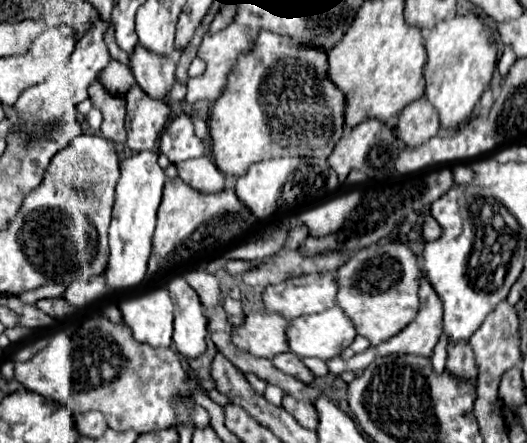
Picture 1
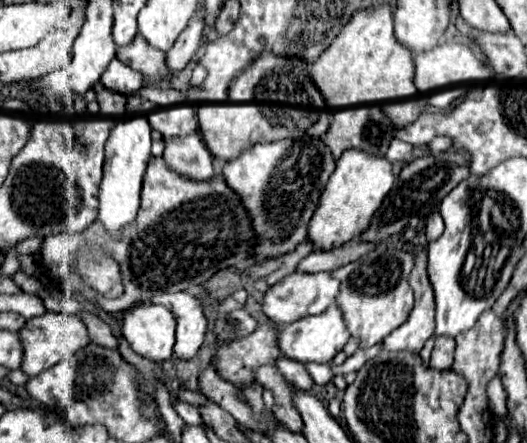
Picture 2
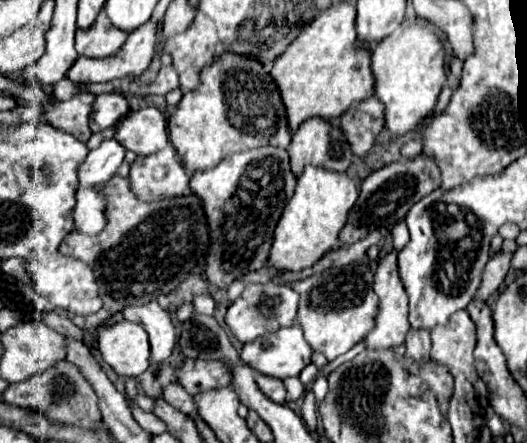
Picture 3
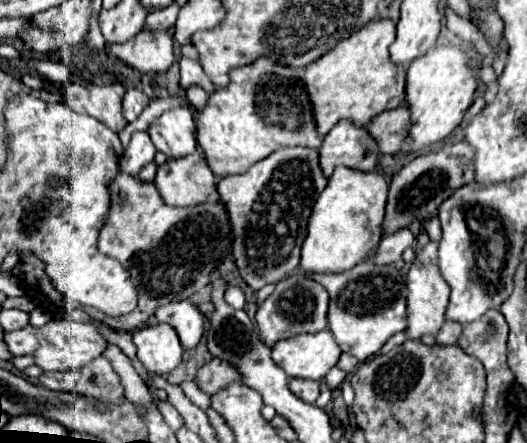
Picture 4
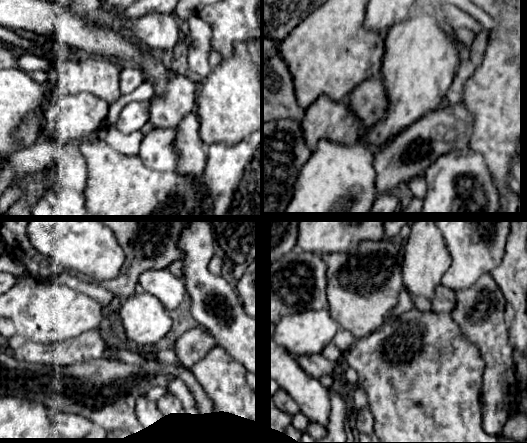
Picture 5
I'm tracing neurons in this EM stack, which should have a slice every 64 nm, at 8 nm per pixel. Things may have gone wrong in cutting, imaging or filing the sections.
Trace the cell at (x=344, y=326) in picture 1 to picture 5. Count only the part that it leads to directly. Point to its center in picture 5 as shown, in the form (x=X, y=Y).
(x=308, y=331)

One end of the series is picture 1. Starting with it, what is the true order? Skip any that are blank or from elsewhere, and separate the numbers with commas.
1, 2, 3, 4, 5

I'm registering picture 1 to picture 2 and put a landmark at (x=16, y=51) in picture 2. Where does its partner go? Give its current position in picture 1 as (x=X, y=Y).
(x=16, y=63)

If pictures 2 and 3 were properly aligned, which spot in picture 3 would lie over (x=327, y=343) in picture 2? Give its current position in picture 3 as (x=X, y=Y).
(x=297, y=353)

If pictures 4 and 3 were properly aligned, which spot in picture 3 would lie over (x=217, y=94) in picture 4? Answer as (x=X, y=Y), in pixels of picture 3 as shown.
(x=192, y=98)

